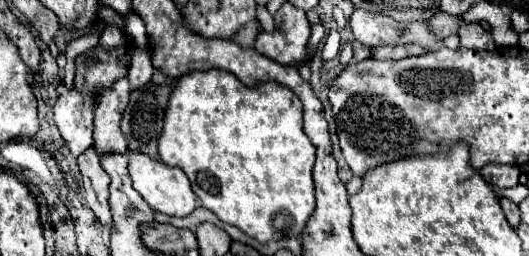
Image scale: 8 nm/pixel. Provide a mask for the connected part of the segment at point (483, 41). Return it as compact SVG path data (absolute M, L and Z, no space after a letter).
M462 21L458 27L458 37L460 37L460 45L468 47L468 49L494 49L494 39L490 35L490 31L482 29L476 23L466 23Z

